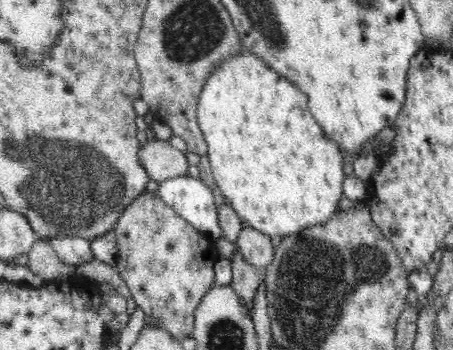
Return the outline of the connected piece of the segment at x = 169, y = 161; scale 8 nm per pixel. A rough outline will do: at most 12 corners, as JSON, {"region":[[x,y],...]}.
{"region":[[168,140],[148,141],[141,162],[158,183],[188,176],[186,151]]}

